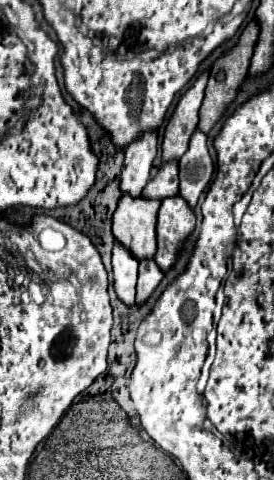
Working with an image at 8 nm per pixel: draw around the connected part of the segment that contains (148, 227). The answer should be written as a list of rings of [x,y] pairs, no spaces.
[[[123,196],[113,214],[113,236],[135,260],[151,260],[157,252],[155,222],[159,204]]]

